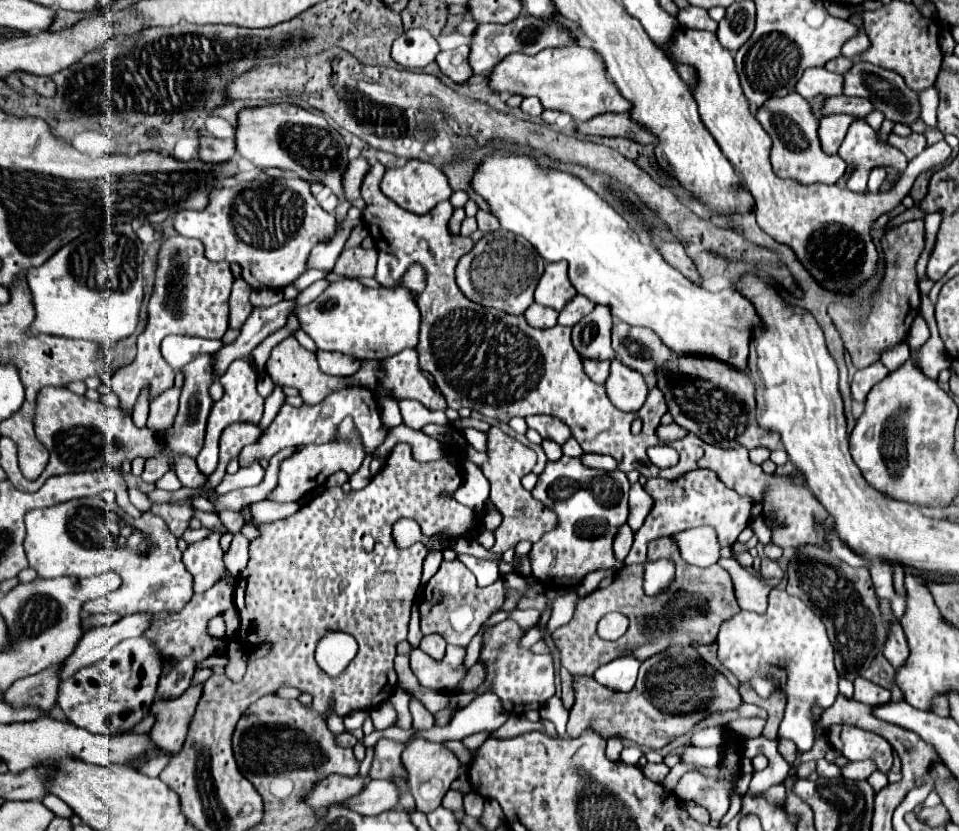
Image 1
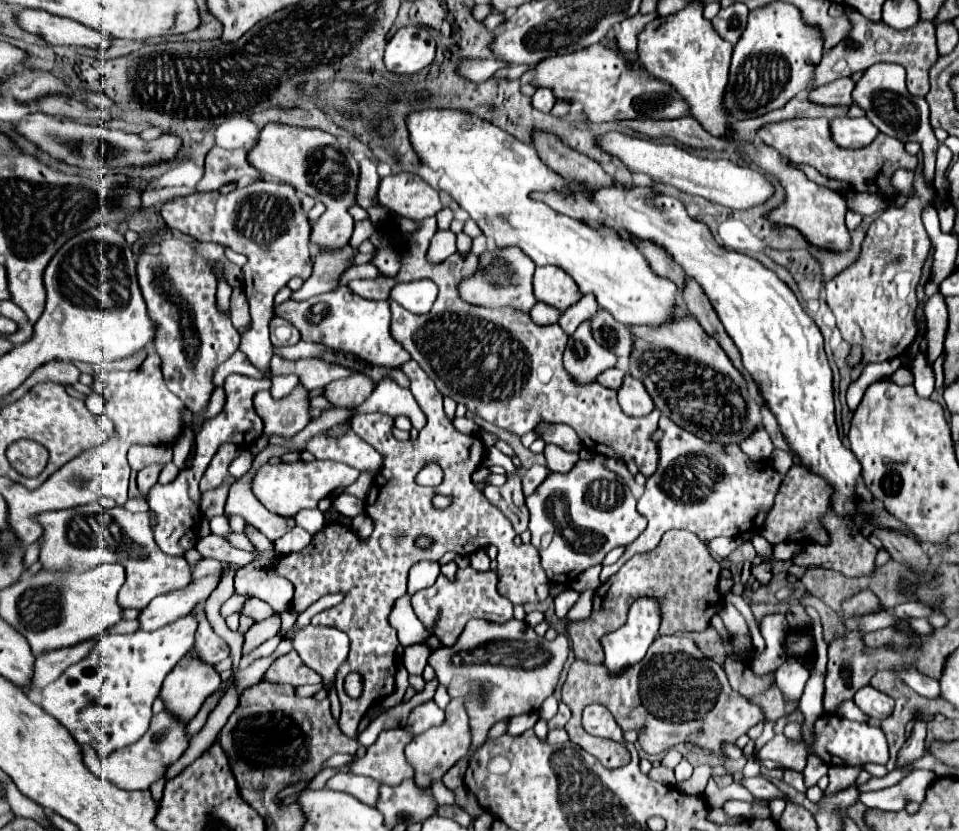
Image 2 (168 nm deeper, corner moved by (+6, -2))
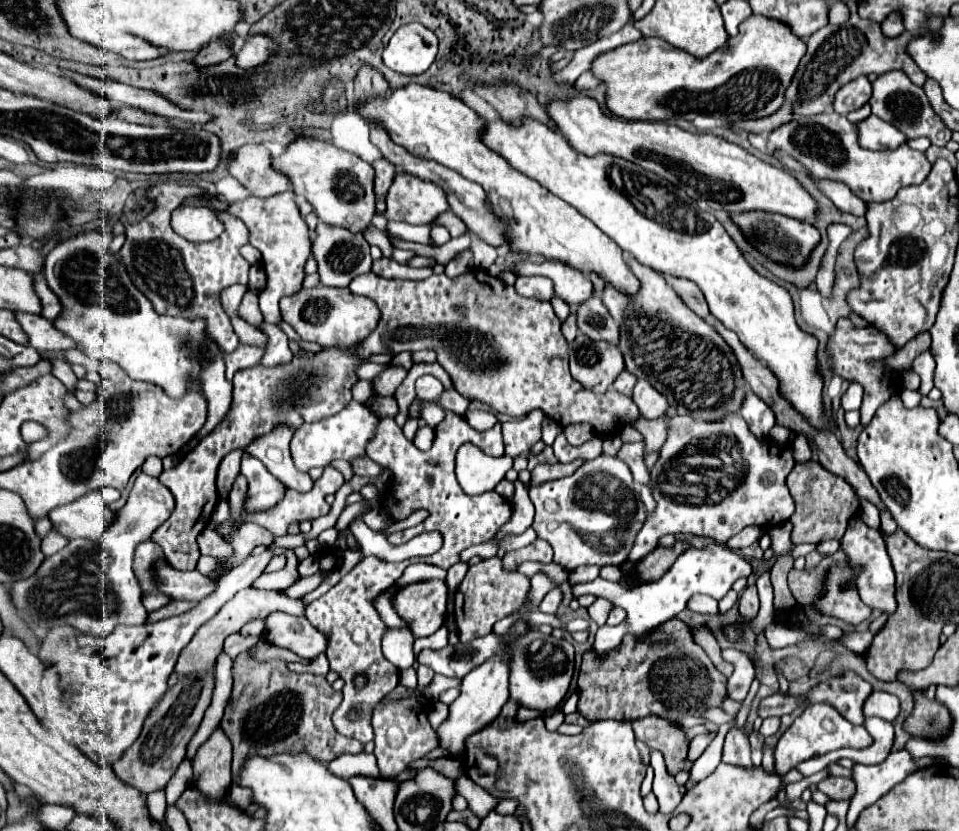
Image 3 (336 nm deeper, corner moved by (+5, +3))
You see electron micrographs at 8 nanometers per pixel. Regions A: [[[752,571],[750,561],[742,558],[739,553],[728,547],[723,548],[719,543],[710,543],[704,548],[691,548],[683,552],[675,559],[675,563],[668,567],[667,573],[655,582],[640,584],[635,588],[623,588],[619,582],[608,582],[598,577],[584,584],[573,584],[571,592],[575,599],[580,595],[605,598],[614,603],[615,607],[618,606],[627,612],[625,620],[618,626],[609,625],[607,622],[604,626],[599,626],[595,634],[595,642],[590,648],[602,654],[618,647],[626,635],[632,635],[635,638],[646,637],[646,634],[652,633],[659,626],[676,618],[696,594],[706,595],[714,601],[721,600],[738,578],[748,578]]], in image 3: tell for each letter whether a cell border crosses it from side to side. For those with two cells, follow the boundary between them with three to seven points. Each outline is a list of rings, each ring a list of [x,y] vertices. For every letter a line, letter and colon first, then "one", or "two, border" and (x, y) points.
A: one

